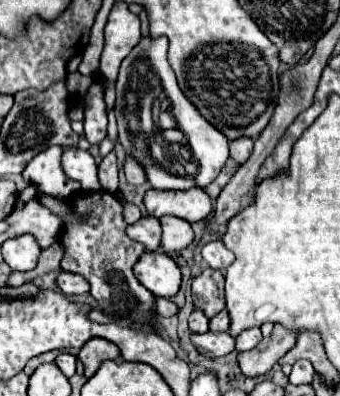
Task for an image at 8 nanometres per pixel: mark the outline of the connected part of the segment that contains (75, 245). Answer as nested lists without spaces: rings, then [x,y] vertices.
[[[98,190],[78,194],[72,200],[60,200],[52,196],[38,196],[52,212],[62,216],[62,230],[58,242],[64,246],[62,270],[80,274],[90,284],[90,294],[98,302],[98,308],[108,316],[118,316],[134,328],[154,328],[156,296],[146,290],[132,268],[144,254],[144,246],[126,236],[128,224],[122,216],[122,204],[114,194]]]

